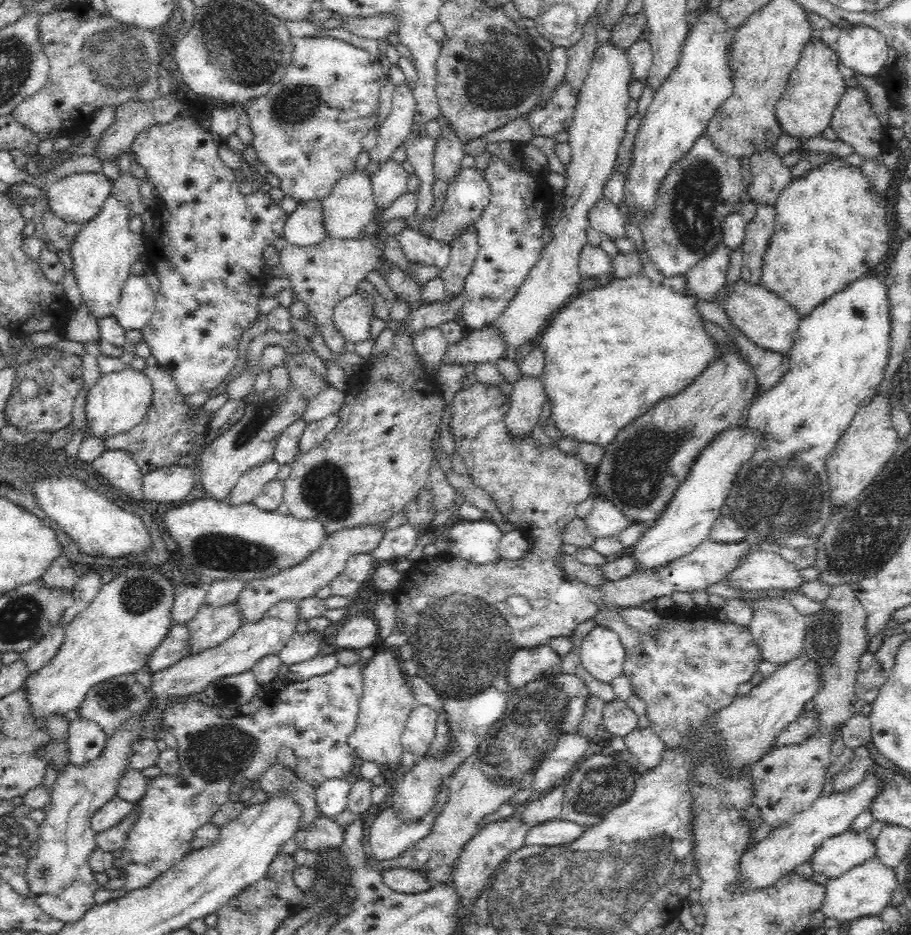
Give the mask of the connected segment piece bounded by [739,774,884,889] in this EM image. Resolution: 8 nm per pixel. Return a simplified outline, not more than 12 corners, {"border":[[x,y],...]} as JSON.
{"border":[[875,774],[821,795],[748,849],[739,886],[766,889],[850,829]]}

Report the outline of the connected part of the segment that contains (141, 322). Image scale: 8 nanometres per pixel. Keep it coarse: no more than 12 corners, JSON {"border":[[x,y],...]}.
{"border":[[130,274],[115,320],[140,330],[153,316],[154,294],[145,276]]}

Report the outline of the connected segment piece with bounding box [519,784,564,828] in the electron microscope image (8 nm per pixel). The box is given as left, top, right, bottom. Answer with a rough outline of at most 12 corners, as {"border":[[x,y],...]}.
{"border":[[564,785],[523,805],[519,816],[529,828],[559,818]]}

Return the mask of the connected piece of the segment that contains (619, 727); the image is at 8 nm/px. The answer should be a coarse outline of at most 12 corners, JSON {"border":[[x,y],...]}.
{"border":[[621,699],[604,706],[602,724],[611,736],[626,736],[638,724]]}

